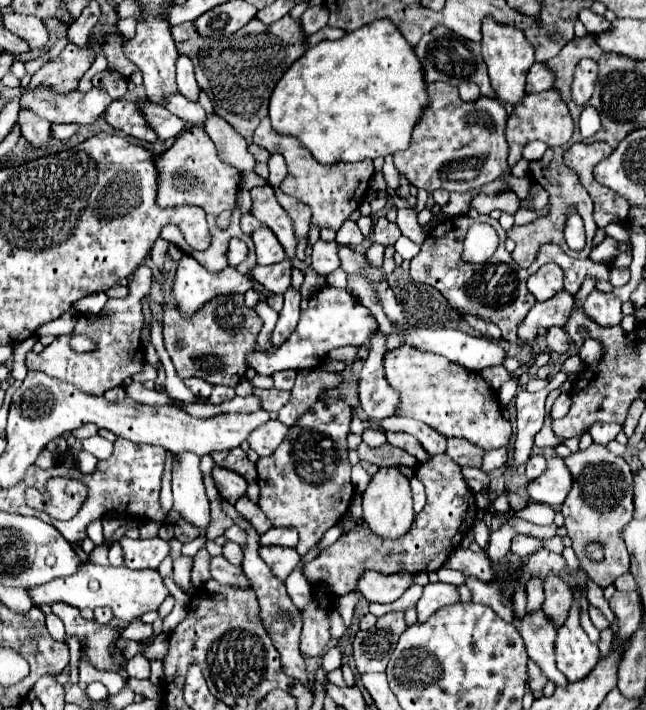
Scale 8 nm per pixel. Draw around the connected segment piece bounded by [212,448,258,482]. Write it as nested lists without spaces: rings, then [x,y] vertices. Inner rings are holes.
[[[234,448],[234,450],[224,450],[224,452],[214,452],[212,454],[214,462],[222,468],[234,470],[240,476],[244,476],[248,482],[256,482],[256,466],[248,460],[246,452],[242,448]]]

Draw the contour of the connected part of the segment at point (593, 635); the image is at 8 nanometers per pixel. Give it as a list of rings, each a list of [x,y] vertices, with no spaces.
[[[580,614],[580,624],[582,624],[582,628],[584,628],[584,632],[588,634],[588,638],[594,642],[594,644],[598,644],[598,638],[600,638],[600,630],[590,622],[590,618],[588,618],[588,614]]]

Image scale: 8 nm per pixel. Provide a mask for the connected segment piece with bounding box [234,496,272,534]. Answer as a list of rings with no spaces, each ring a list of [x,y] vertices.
[[[248,496],[240,498],[240,500],[234,504],[234,508],[256,528],[258,534],[264,534],[266,530],[272,528],[272,522],[268,522],[268,518],[266,518],[266,514],[260,510],[260,506],[254,504]]]

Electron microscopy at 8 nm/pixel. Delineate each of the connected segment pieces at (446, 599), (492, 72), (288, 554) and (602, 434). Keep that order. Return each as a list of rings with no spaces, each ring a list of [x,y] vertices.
[[[428,584],[418,602],[418,622],[426,622],[436,610],[460,602],[458,590],[452,584]]]
[[[484,18],[482,24],[482,56],[488,66],[488,76],[496,96],[502,104],[518,104],[524,98],[526,74],[534,64],[534,46],[526,40],[524,32],[512,24],[500,24],[494,18]]]
[[[260,546],[260,556],[266,560],[266,564],[280,580],[286,580],[286,576],[300,562],[298,552],[294,548],[284,548],[284,546]]]
[[[594,422],[590,426],[590,434],[592,434],[592,440],[598,442],[598,444],[608,444],[610,440],[616,438],[616,434],[622,430],[622,424],[616,424],[616,422]]]

